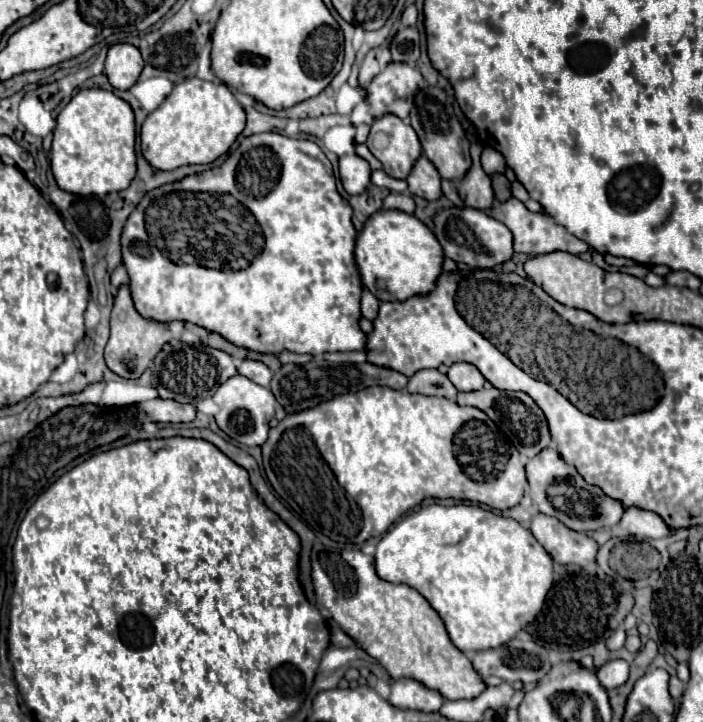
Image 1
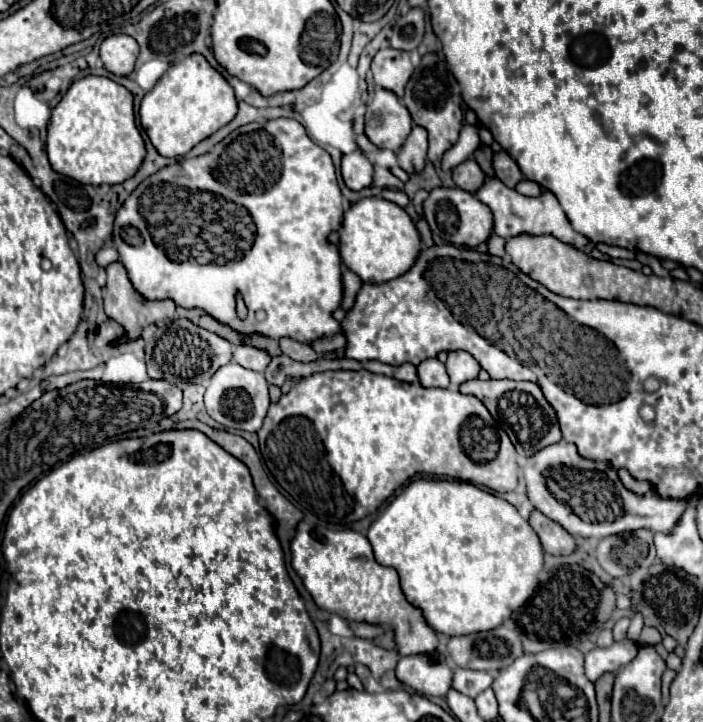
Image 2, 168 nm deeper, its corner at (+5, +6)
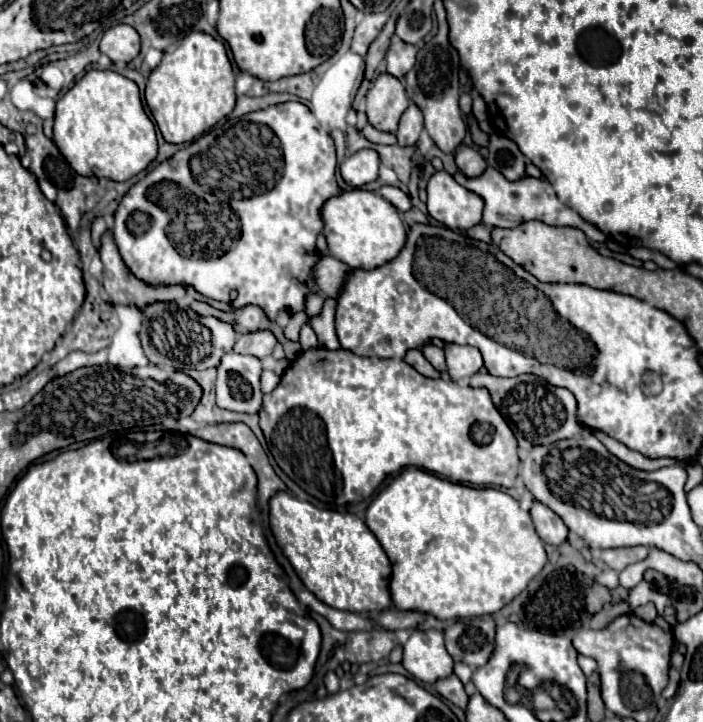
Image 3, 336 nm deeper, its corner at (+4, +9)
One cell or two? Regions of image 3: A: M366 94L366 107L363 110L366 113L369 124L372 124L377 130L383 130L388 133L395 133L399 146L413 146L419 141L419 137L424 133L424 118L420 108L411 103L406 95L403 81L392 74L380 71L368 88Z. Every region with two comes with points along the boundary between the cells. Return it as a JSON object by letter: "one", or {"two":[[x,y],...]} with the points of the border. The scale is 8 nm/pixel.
{"A":{"two":[[410,102],[399,117],[395,132]]}}

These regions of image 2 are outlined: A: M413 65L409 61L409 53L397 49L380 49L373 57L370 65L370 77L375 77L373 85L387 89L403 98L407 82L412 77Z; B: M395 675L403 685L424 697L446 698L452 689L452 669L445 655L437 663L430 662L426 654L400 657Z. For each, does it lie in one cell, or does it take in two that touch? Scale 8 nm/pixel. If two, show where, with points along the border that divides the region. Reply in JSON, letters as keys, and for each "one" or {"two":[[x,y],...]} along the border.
{"A":"one","B":"one"}

